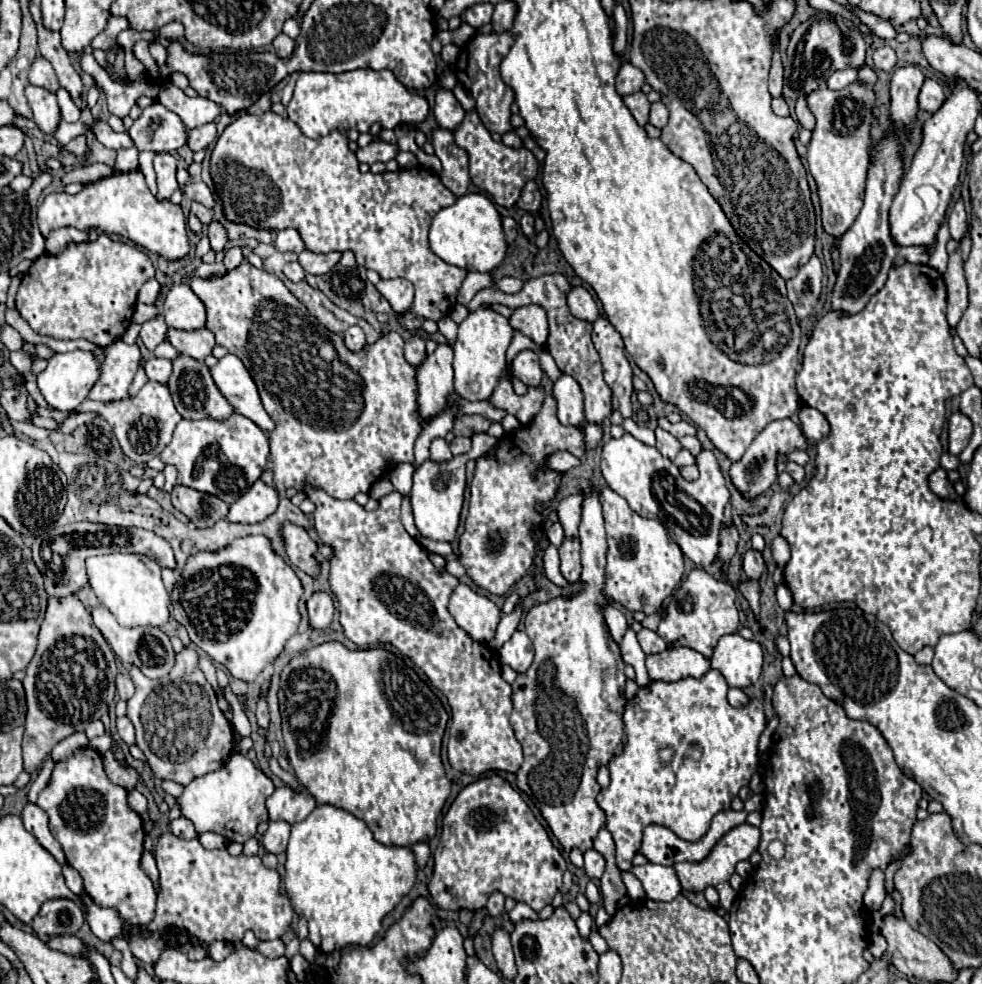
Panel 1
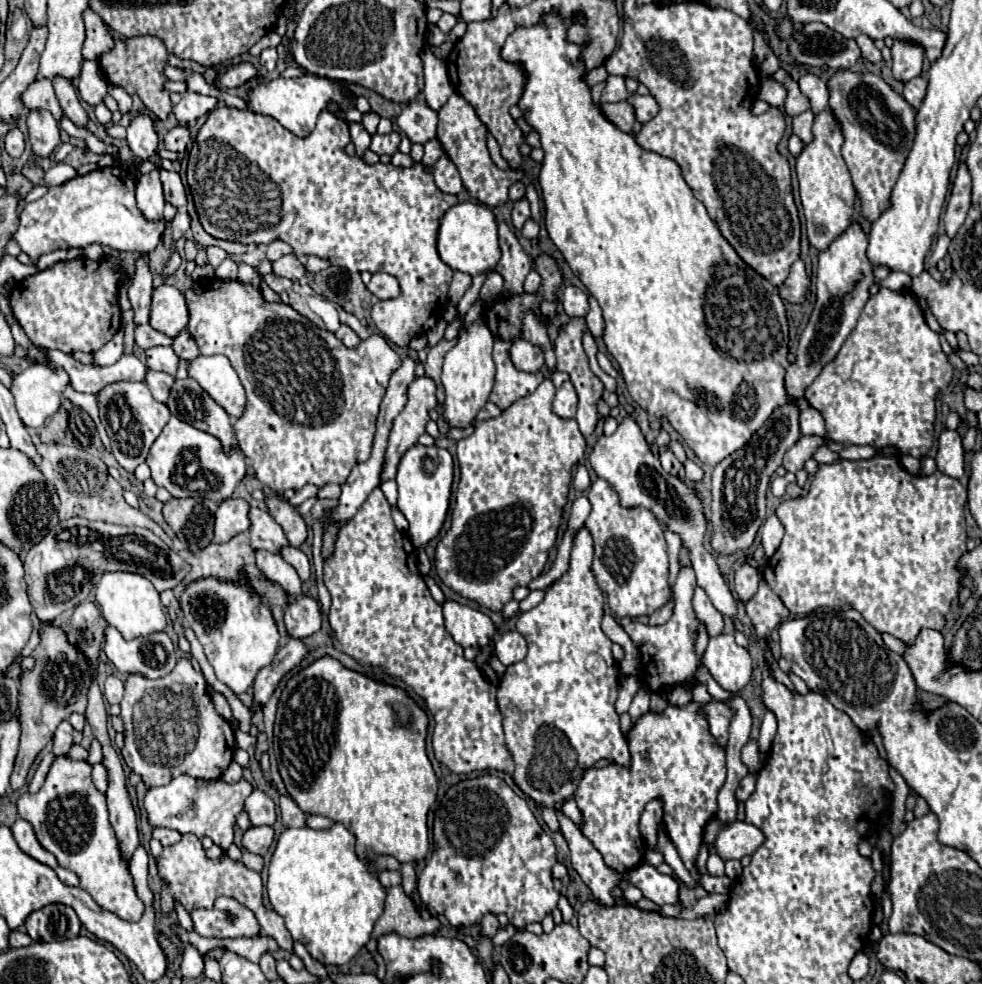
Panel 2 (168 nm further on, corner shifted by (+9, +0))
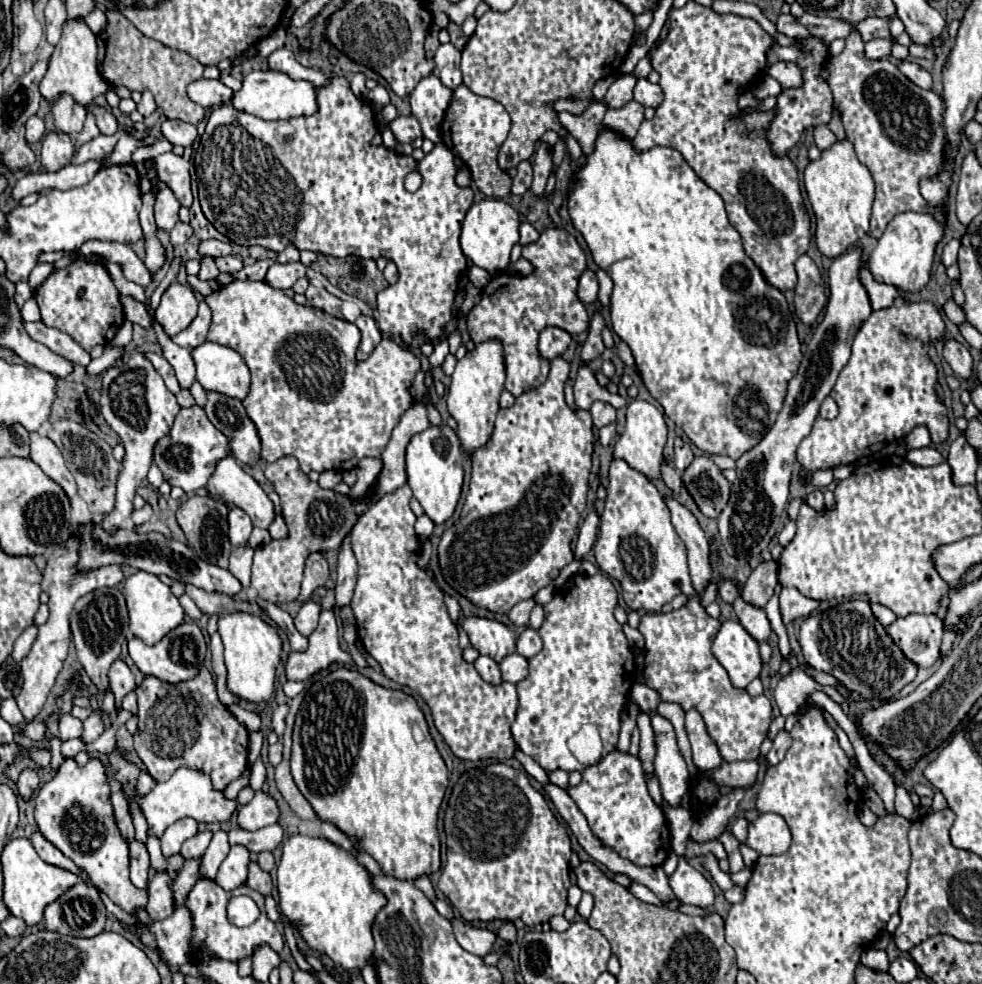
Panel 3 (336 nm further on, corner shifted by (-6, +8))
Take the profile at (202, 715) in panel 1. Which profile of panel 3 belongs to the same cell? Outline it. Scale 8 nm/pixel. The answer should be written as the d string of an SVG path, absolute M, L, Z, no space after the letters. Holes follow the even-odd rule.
M201 666L195 678L177 684L147 676L137 686L137 700L139 728L135 732L135 752L157 782L165 782L177 768L189 766L209 774L213 786L223 790L243 774L249 732L219 702L215 680L205 666Z

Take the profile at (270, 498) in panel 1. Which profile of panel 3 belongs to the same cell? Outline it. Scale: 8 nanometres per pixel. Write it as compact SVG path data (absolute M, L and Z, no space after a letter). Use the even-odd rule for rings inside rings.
M233 506L229 510L229 540L231 540L231 544L247 542L251 536L251 530L253 530L253 524L251 524L251 518L247 516L247 512Z

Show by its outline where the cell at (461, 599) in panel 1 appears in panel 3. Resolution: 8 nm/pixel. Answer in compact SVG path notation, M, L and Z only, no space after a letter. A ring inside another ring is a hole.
M467 616L463 628L469 636L471 646L475 646L481 654L491 656L495 662L501 662L505 656L516 650L517 636L503 622L479 616Z

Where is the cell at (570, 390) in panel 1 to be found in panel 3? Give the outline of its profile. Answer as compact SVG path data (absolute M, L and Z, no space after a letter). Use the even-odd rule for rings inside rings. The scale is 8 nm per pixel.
M589 366L579 368L573 392L575 392L575 404L581 410L589 410L595 400L605 400L607 402L611 398L611 394L597 384L595 374L593 374L593 370Z

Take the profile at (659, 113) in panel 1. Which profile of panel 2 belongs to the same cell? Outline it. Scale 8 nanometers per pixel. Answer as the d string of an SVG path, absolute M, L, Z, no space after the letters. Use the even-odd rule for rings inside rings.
M630 94L630 96L628 96L628 102L630 102L632 108L634 108L636 120L642 122L642 124L648 122L648 120L652 120L652 118L658 114L658 104L656 104L656 100L654 100L650 94L646 94L646 96Z

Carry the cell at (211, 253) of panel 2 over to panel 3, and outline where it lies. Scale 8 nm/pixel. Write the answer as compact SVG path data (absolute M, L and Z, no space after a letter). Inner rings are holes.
M203 240L199 244L201 256L213 256L213 258L217 258L217 256L231 254L231 250L233 250L231 244L229 242L221 242L221 240Z

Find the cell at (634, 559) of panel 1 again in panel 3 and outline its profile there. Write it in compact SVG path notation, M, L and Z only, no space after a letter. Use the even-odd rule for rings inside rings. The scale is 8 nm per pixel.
M623 460L611 462L605 510L593 550L599 568L619 580L623 598L631 610L661 612L663 604L671 602L677 594L693 594L685 544L671 526L671 512L663 496L653 482L631 470Z

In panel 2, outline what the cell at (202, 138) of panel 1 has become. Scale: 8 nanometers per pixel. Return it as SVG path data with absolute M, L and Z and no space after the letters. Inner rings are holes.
M176 126L172 130L166 132L164 136L164 148L170 150L170 152L186 152L186 144L190 142L190 130L184 128L184 126Z

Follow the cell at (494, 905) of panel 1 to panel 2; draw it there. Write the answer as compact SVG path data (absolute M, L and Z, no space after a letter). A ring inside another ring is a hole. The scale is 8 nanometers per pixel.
M486 914L484 916L484 920L482 920L482 934L484 936L488 936L488 938L492 938L494 934L496 934L496 930L498 930L498 920L496 920L496 916L494 914Z

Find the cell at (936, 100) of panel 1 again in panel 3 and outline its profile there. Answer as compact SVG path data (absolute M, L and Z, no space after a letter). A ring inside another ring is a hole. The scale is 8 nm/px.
M899 62L899 70L917 86L925 88L925 90L931 90L933 86L933 80L931 80L931 74L927 70L923 70L921 66L913 64L913 62Z

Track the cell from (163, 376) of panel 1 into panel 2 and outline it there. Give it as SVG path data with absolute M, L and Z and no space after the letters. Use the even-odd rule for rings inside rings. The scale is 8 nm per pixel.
M150 370L148 376L146 376L146 384L148 384L148 388L152 390L152 396L154 396L158 402L162 402L162 404L168 402L168 394L170 394L172 382L174 382L174 378L168 376L168 374L164 374L164 372L154 372L154 370Z

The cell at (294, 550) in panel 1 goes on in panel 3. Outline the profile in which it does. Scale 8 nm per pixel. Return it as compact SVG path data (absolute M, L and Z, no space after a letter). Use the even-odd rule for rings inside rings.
M227 456L223 462L219 462L207 490L209 494L219 496L229 504L243 508L257 528L267 530L277 516L269 496L247 472L243 472L233 456Z

